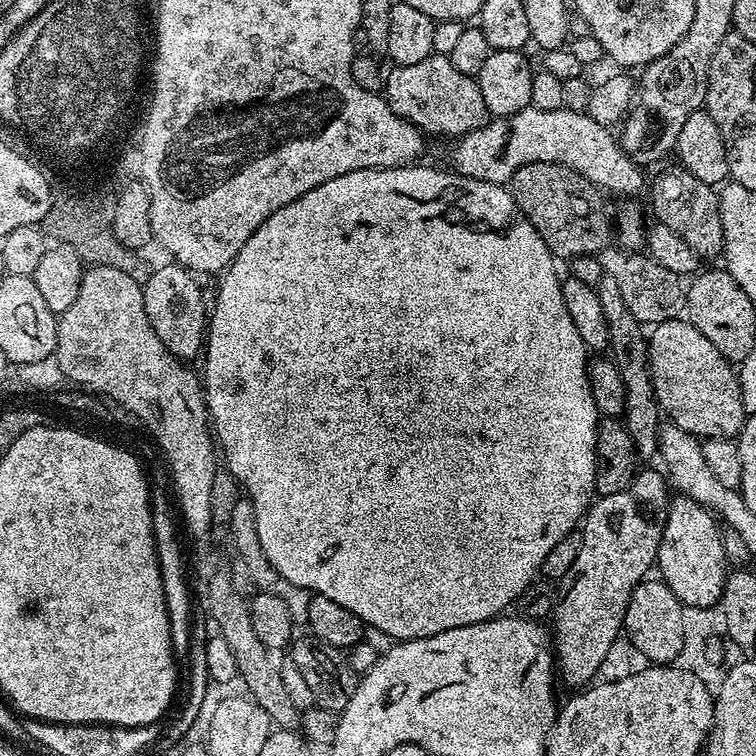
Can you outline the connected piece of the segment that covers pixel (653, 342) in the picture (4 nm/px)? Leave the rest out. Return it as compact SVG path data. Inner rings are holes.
M677 317L655 325L648 336L648 368L651 371L656 403L674 425L701 439L733 439L747 419L741 398L739 375L735 367L720 354L710 340L687 318Z

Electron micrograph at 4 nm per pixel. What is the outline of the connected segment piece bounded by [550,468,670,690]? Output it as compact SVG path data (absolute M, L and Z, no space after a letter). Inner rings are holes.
M652 468L637 471L626 490L593 499L582 521L582 550L578 550L578 558L574 558L567 576L558 582L560 597L556 609L554 606L550 612L554 664L559 679L561 676L572 690L593 683L602 658L622 636L626 606L633 590L656 564L670 503L665 477L661 473L660 476Z

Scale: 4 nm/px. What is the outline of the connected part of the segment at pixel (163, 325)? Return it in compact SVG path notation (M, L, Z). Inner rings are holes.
M167 262L156 266L150 280L142 285L146 318L154 326L154 334L181 362L192 362L206 344L206 329L210 319L209 309L204 308L204 296L200 293L200 284L189 269L175 263ZM197 351L197 352L196 352Z

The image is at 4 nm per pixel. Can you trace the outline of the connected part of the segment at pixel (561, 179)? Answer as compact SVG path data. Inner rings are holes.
M534 162L522 166L521 170L516 170L509 181L508 188L511 199L516 203L517 211L531 225L532 231L538 234L540 240L546 242L553 257L568 262L574 256L597 255L608 242L611 243L612 218L604 206L605 195L601 189L592 185L577 171L570 170L560 163Z

